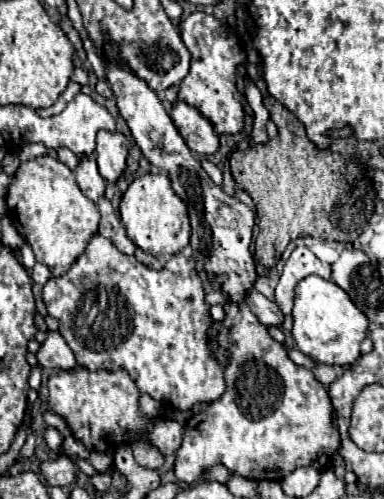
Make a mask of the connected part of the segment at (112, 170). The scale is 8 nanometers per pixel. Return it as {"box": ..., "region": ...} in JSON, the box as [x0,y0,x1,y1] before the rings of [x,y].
{"box":[95,130,129,182],"region":[[[107,130],[97,132],[95,160],[99,164],[99,174],[107,182],[117,182],[117,178],[121,176],[127,160],[127,150],[129,142],[121,132],[107,132]]]}

